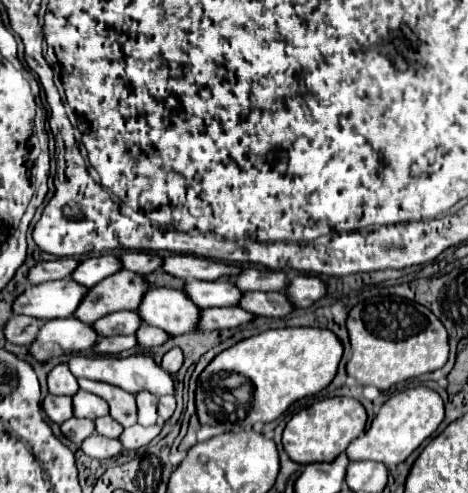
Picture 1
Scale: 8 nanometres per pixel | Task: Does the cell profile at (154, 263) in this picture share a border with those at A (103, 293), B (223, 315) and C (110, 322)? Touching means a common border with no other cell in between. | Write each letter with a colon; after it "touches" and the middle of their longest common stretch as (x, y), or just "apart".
A: touches (131, 271)
B: apart
C: apart

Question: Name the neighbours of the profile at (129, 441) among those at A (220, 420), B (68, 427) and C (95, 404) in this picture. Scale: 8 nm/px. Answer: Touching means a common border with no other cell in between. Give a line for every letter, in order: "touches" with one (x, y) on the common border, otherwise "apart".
A: apart
B: apart
C: apart

